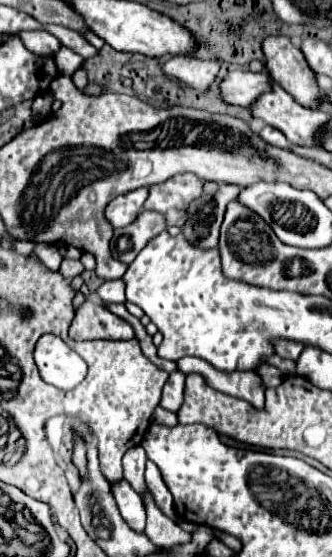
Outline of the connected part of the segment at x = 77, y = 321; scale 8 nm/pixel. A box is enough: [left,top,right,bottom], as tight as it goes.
[70,300,134,338]

